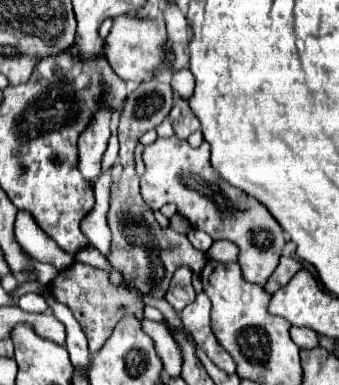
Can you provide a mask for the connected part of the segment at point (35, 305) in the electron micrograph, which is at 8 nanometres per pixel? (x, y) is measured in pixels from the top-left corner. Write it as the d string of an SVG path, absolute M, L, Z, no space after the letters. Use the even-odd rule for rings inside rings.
M25 293L19 297L17 305L23 309L23 311L47 311L47 303L43 299L43 295L37 295L37 293Z

